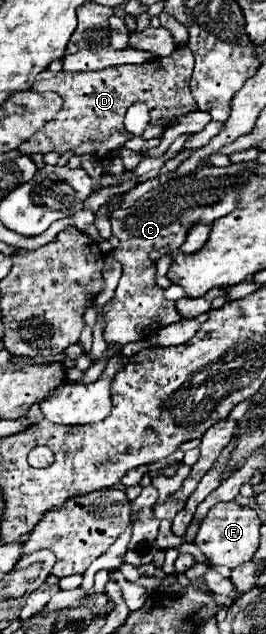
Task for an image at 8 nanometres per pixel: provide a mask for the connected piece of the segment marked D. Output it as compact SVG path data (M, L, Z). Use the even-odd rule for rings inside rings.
M184 45L184 47L176 47L174 53L170 53L168 57L158 57L142 65L116 65L116 67L106 67L102 71L86 71L86 73L66 73L66 71L42 73L34 81L32 89L56 91L64 99L64 105L56 115L56 119L48 121L18 149L26 155L48 153L48 151L62 153L70 149L76 155L90 153L96 159L104 159L108 157L110 151L132 139L132 133L124 129L124 113L136 101L144 101L150 107L152 121L142 133L142 137L154 139L164 131L164 125L170 125L178 117L198 109L188 85L192 67L194 67L194 55Z

